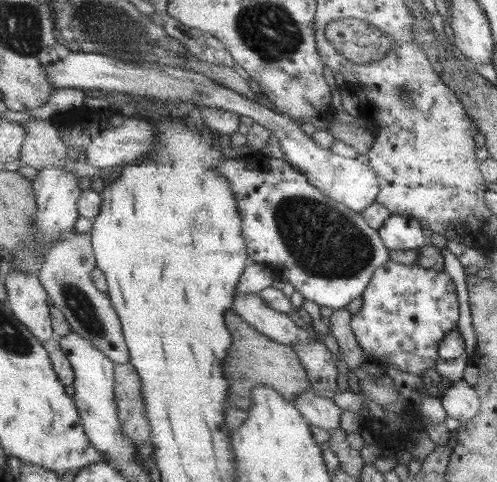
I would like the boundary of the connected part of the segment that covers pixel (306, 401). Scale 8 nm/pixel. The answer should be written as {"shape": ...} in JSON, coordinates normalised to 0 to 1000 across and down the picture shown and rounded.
{"shape":[[[622,809],[602,815],[592,826],[592,836],[626,886],[642,886],[662,896],[682,886],[690,849],[674,828],[642,822],[630,809]]]}

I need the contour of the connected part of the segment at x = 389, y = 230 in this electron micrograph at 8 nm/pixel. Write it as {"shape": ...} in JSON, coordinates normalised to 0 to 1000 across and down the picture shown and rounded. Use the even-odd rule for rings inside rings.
{"shape":[[[789,444],[765,473],[769,496],[787,521],[845,517],[863,502],[847,465],[841,452]]]}

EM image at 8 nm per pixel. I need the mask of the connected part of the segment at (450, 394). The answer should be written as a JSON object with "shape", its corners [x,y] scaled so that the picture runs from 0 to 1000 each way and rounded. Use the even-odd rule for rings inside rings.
{"shape":[[[934,786],[911,790],[897,809],[887,834],[899,861],[936,880],[964,855],[968,828],[954,801]]]}

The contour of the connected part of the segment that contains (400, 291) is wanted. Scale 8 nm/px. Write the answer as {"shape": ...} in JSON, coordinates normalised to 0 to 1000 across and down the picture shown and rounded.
{"shape":[[[779,541],[753,564],[753,575],[728,612],[730,635],[706,660],[706,680],[738,739],[781,755],[793,755],[803,768],[849,784],[863,763],[875,763],[885,745],[885,718],[909,685],[924,672],[924,614],[911,577],[899,564],[877,556],[851,556],[841,548],[807,548]]]}

